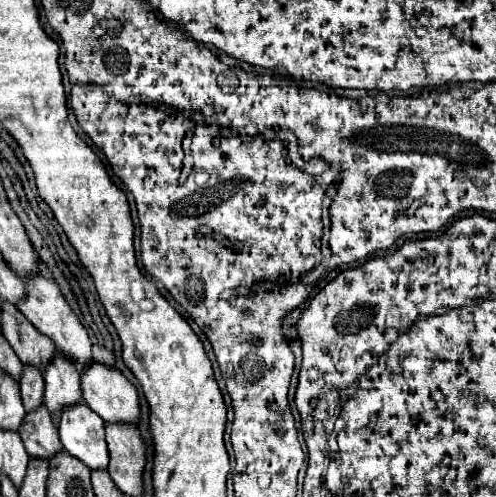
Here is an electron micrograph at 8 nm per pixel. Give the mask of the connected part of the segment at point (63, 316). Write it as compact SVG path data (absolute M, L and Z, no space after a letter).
M37 273L35 277L31 277L31 279L25 281L25 291L27 291L27 297L25 297L25 301L21 301L21 307L17 307L17 309L21 309L21 313L23 313L43 335L47 335L47 337L55 343L57 351L65 353L69 359L77 361L81 367L89 365L89 363L93 361L89 335L87 335L85 327L79 323L77 315L75 315L75 313L71 311L71 307L67 305L65 297L61 295L59 285L57 285L55 281L43 277L41 273Z

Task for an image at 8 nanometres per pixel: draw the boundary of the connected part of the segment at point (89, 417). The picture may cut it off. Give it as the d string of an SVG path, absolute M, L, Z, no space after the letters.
M83 401L65 409L59 417L59 437L63 449L91 469L107 469L109 451L105 443L105 421Z

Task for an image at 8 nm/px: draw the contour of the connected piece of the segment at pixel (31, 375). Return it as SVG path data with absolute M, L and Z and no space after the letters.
M25 365L19 387L21 387L25 411L29 413L29 411L37 409L41 405L41 397L43 397L43 375L41 375L41 371L29 369L29 365Z

